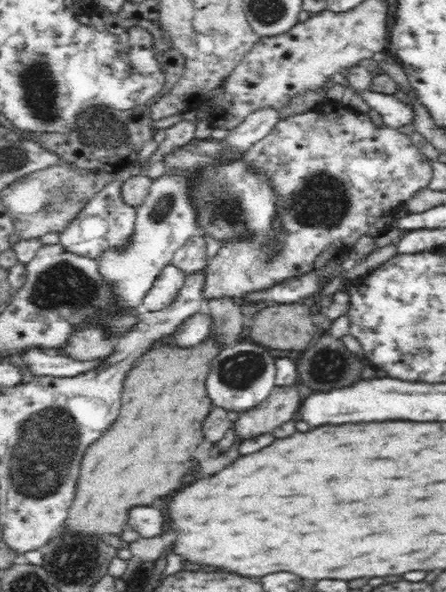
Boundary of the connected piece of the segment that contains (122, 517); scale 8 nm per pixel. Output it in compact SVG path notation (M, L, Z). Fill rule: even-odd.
M211 338L189 351L163 346L147 352L131 369L123 381L121 415L83 454L77 493L60 529L62 537L119 535L129 527L129 511L133 507L153 505L157 499L181 489L183 477L191 469L193 449L203 439L201 421L211 411L209 399L205 399L205 363L220 348ZM153 397L157 397L157 407ZM155 451L157 463L149 463Z

